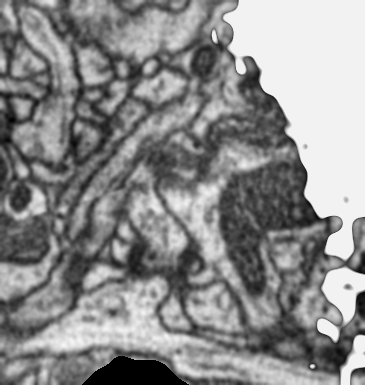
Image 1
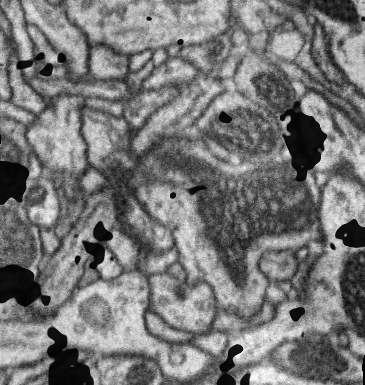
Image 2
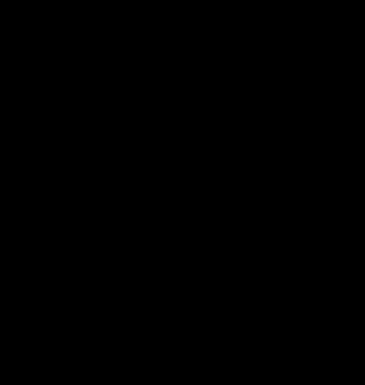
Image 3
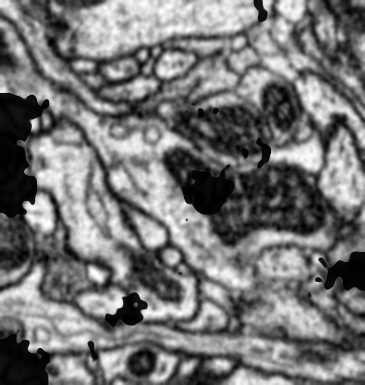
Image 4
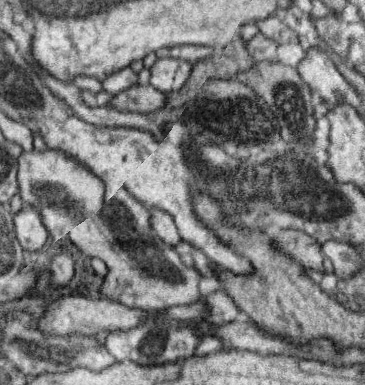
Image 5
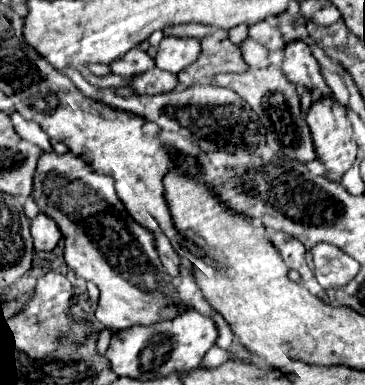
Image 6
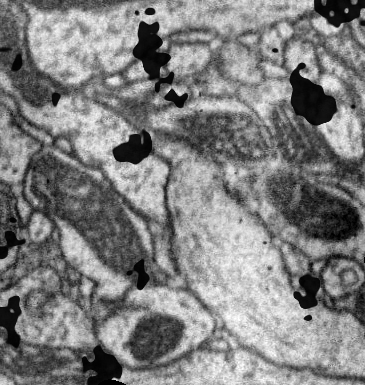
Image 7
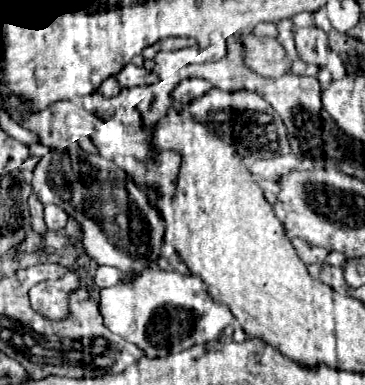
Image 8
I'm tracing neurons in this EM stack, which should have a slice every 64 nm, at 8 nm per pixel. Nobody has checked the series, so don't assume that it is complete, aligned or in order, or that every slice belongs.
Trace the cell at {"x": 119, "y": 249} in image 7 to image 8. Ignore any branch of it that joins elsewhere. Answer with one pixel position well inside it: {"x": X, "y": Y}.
{"x": 120, "y": 229}

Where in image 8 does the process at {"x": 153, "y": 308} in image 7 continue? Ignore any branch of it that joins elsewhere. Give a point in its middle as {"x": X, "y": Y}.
{"x": 164, "y": 313}

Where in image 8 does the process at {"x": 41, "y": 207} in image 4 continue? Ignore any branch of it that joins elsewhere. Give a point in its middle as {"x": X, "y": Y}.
{"x": 55, "y": 217}

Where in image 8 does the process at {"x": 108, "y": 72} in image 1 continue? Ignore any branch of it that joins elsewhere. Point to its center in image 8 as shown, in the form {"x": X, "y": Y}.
{"x": 132, "y": 76}

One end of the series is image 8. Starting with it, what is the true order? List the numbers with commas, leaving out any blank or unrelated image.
8, 7, 6, 5, 4, 2, 1

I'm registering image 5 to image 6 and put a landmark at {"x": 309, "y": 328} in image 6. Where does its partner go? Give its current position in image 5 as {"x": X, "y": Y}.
{"x": 324, "y": 325}

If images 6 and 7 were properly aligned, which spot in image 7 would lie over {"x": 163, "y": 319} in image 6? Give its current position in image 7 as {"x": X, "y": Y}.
{"x": 157, "y": 311}

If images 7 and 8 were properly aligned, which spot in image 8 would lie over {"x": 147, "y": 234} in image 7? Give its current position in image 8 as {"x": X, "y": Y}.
{"x": 160, "y": 225}

